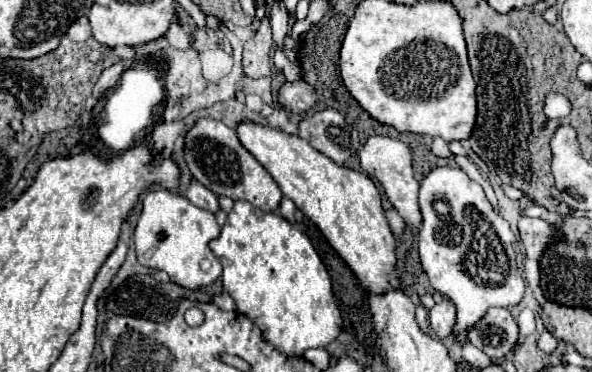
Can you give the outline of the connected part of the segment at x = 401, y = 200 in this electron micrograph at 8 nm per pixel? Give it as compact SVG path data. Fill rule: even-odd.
M374 135L374 137L370 137L364 143L364 147L360 151L360 163L362 163L362 169L370 177L380 181L380 185L384 187L384 193L388 195L390 203L396 207L400 217L406 221L406 225L408 227L420 227L420 223L422 223L422 213L420 213L420 207L418 207L418 189L420 189L420 183L414 179L412 159L410 159L408 145L398 141L398 139Z

